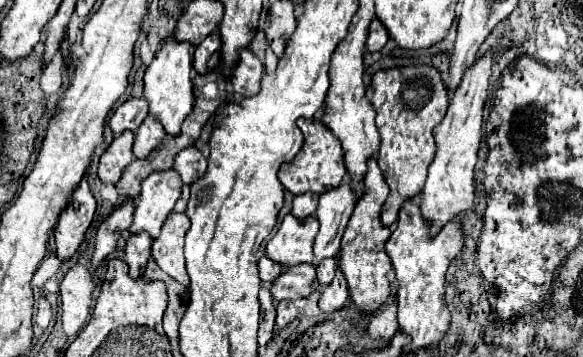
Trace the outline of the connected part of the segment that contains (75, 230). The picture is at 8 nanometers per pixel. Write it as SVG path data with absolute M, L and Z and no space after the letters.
M84 175L78 187L72 191L68 205L60 213L60 221L56 223L56 229L54 229L56 249L58 249L56 255L60 261L76 253L88 225L92 223L94 211L96 211L96 199L88 187L88 175Z

